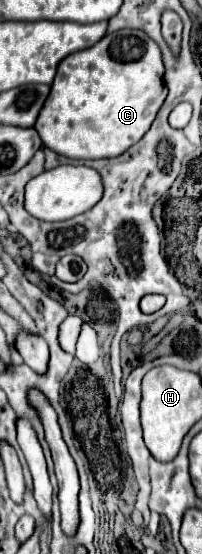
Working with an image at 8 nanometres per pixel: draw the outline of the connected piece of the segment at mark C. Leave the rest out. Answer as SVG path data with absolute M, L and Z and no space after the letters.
M121 30L115 34L107 34L95 46L81 50L77 54L61 60L57 68L57 76L51 86L49 100L45 102L35 128L43 140L43 144L57 154L77 158L77 160L93 160L93 158L115 158L121 152L129 150L135 142L143 138L143 134L151 128L159 108L165 100L163 88L163 58L159 46L141 30Z

